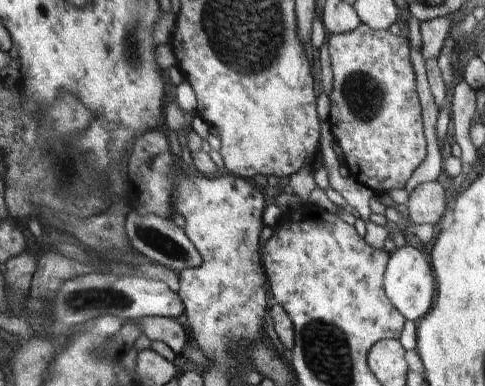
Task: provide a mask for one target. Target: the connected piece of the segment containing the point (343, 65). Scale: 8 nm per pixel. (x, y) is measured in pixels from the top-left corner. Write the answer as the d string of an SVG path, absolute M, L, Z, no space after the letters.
M359 24L353 32L329 35L327 48L333 69L333 86L329 94L328 121L333 140L343 152L351 177L370 188L378 196L391 189L404 188L411 175L427 160L427 144L422 108L417 92L416 74L410 59L410 40L391 31L369 28Z

